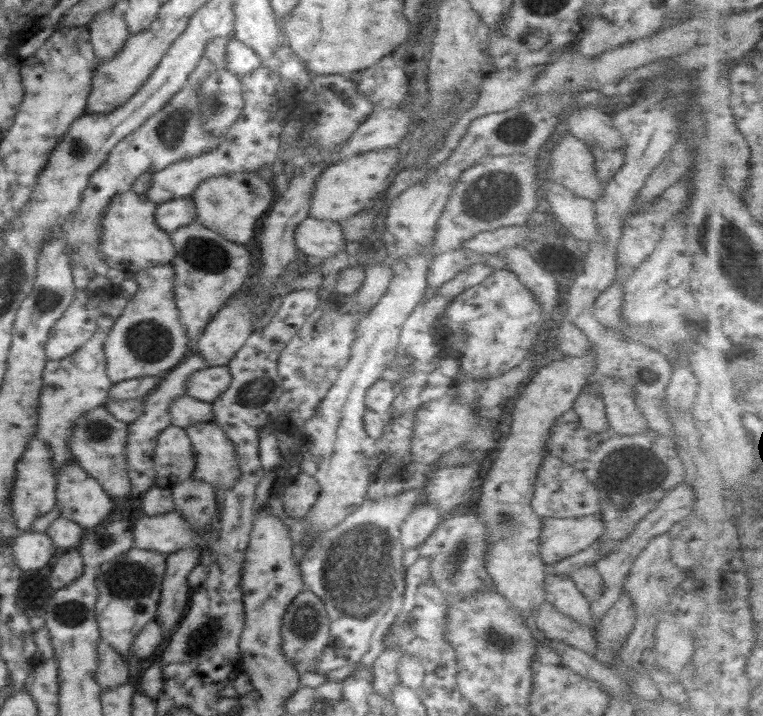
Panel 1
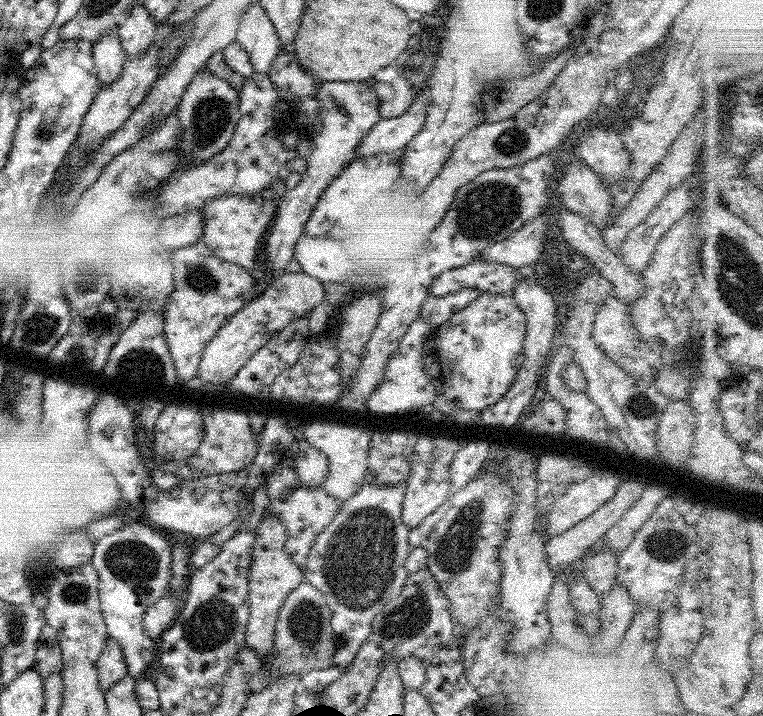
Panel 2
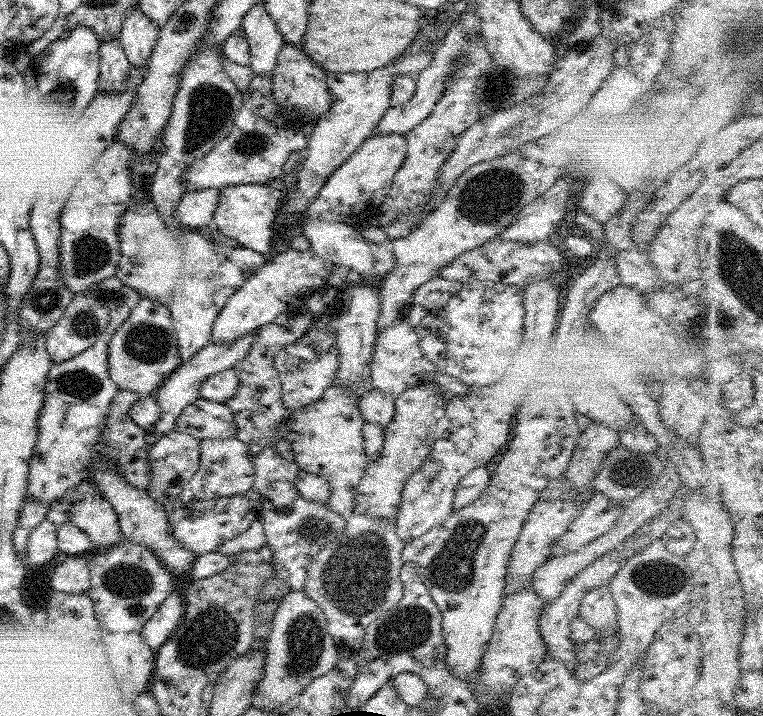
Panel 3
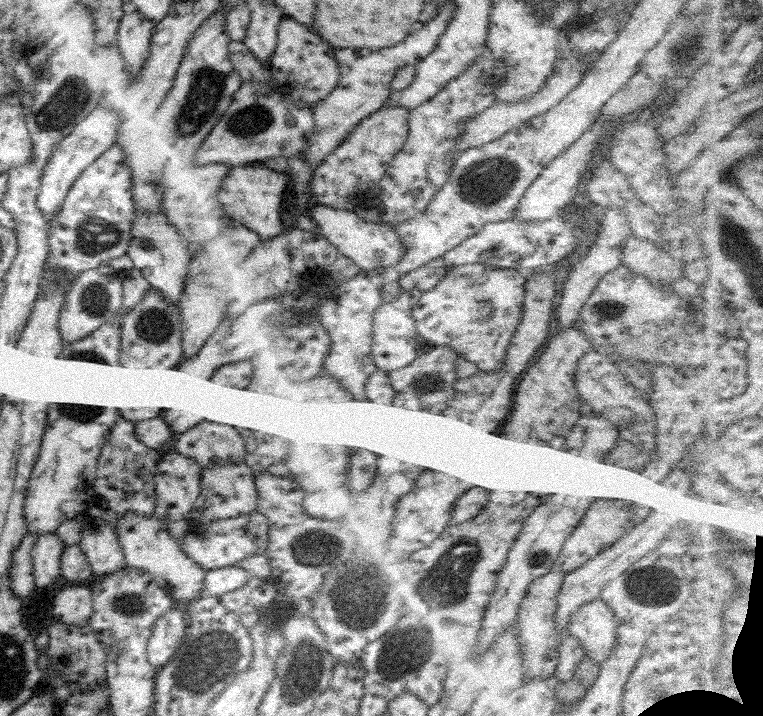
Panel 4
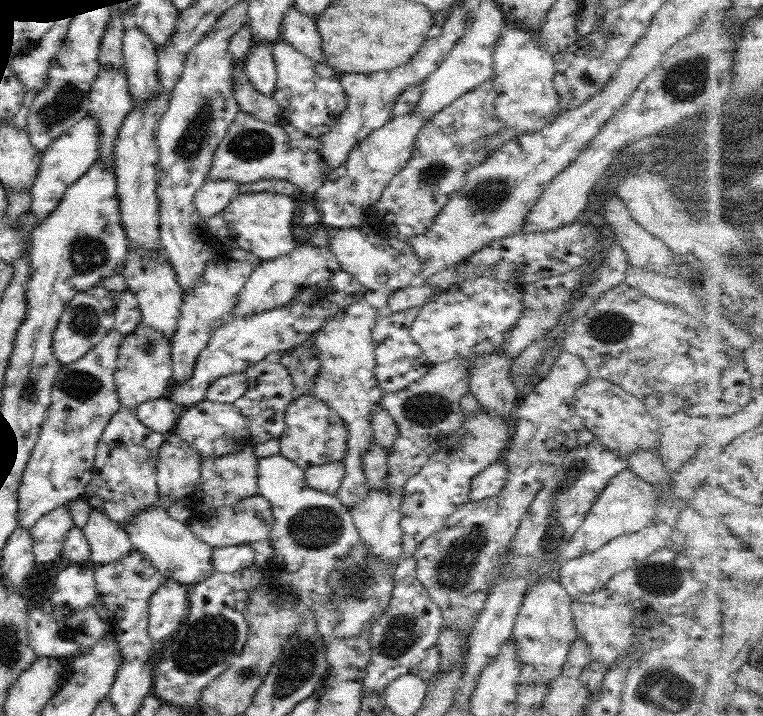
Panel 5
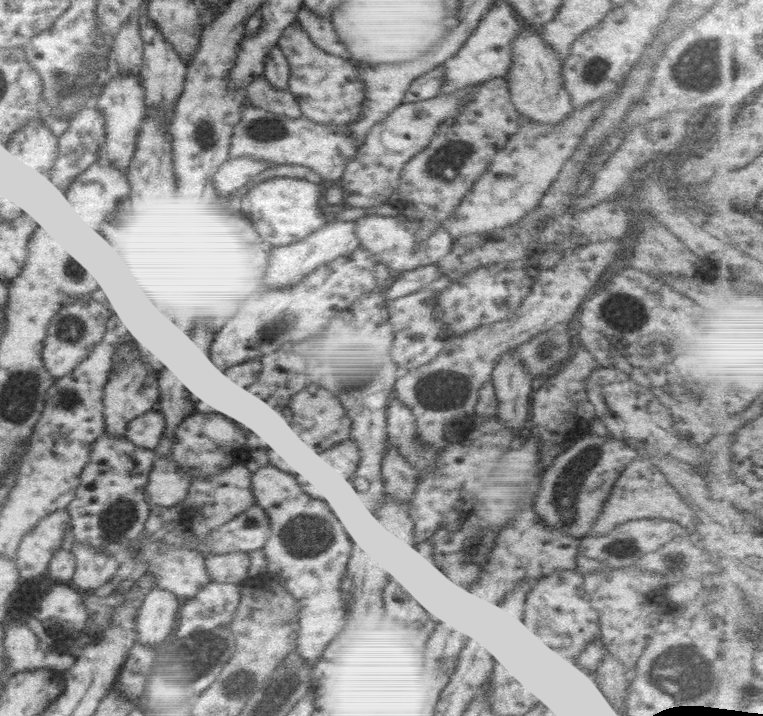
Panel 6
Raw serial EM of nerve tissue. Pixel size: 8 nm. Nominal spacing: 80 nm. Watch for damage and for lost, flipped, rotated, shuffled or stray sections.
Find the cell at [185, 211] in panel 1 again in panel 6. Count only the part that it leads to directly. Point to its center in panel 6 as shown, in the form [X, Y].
[233, 174]

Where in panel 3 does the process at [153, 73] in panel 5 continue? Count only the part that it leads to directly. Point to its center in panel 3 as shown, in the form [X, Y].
[138, 34]

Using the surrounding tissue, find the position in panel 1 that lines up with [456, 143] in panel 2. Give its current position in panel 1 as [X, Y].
[459, 131]

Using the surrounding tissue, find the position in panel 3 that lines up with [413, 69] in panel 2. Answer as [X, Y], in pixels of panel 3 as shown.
[415, 59]

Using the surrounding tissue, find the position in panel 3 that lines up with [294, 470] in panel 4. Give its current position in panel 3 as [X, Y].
[291, 449]

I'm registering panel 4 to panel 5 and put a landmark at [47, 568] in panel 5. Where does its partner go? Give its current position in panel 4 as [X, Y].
[47, 591]

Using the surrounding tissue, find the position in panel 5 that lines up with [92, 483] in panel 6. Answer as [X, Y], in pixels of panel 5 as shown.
[107, 467]

